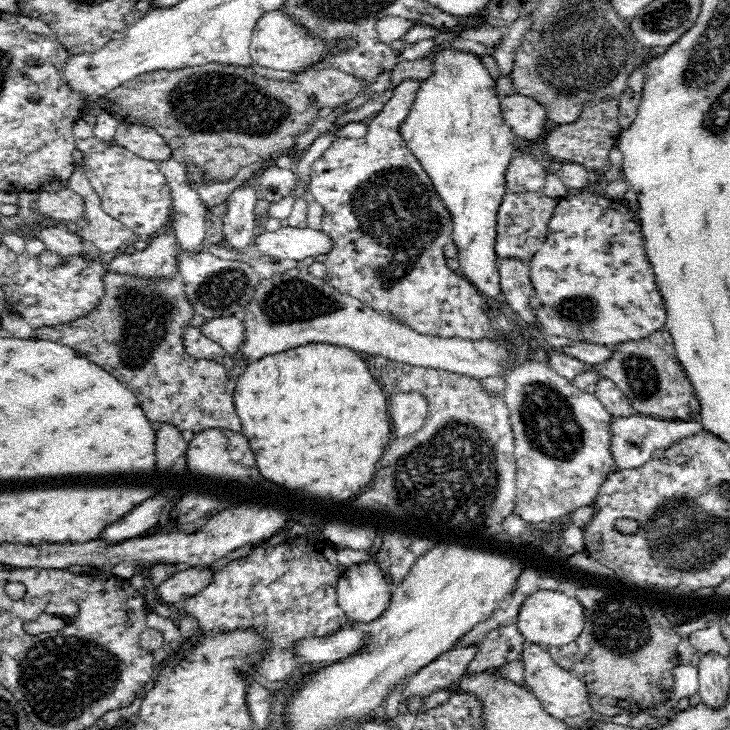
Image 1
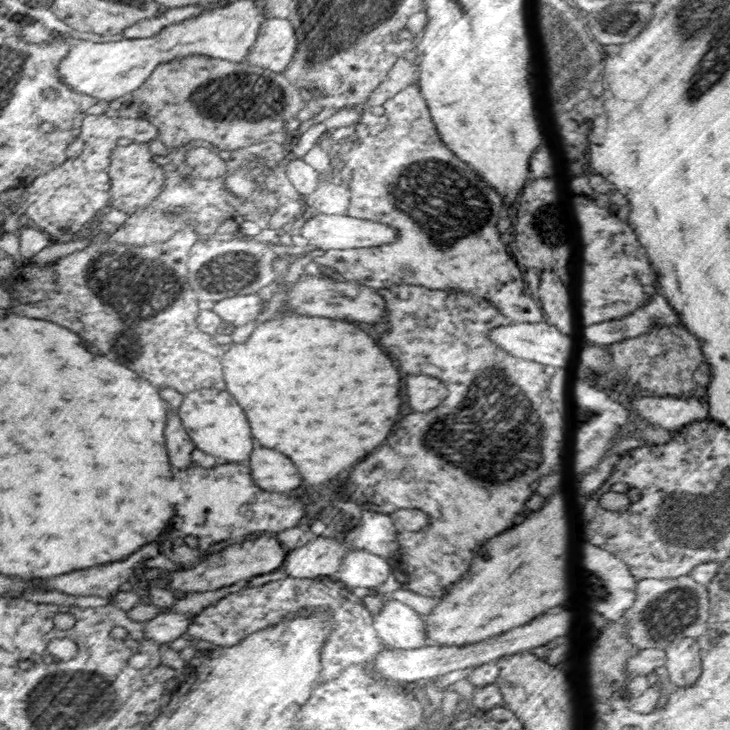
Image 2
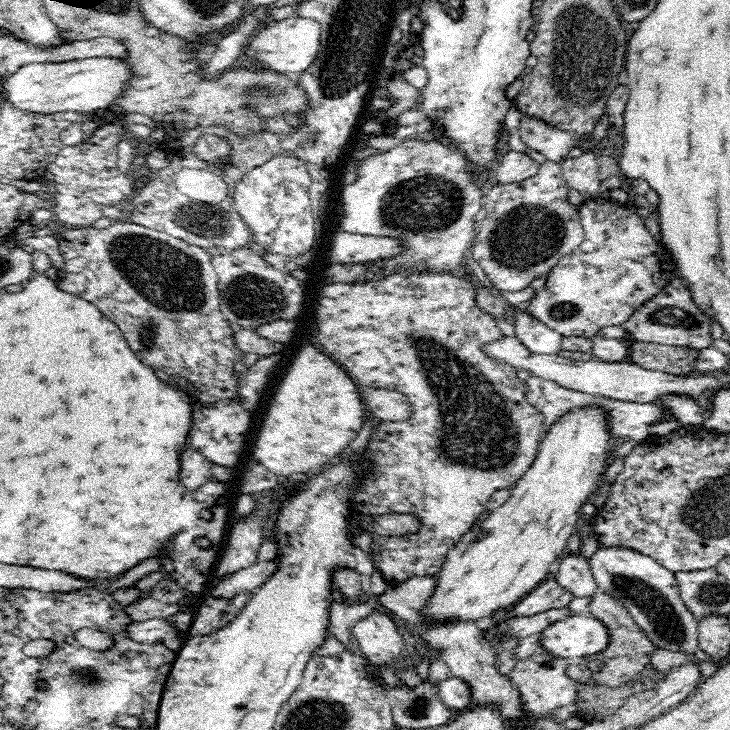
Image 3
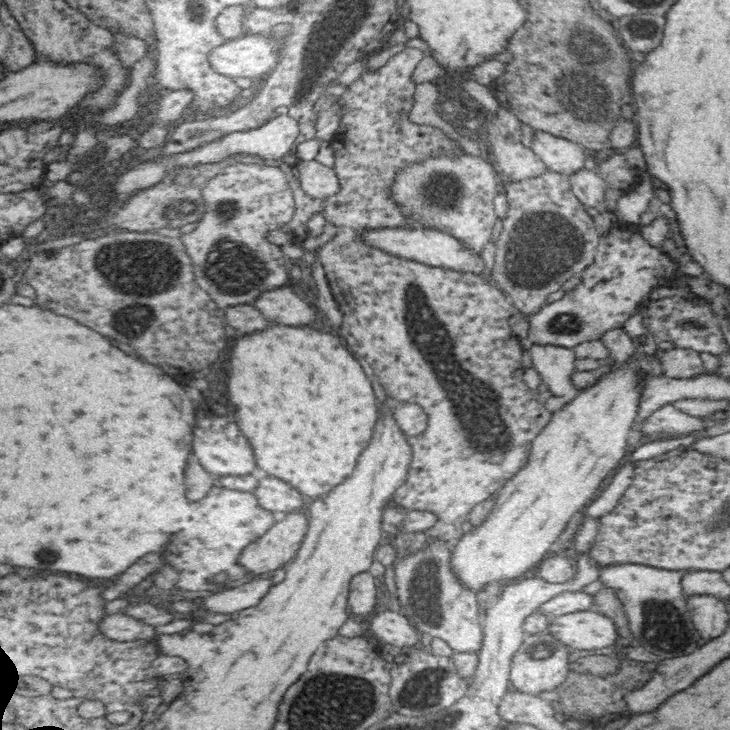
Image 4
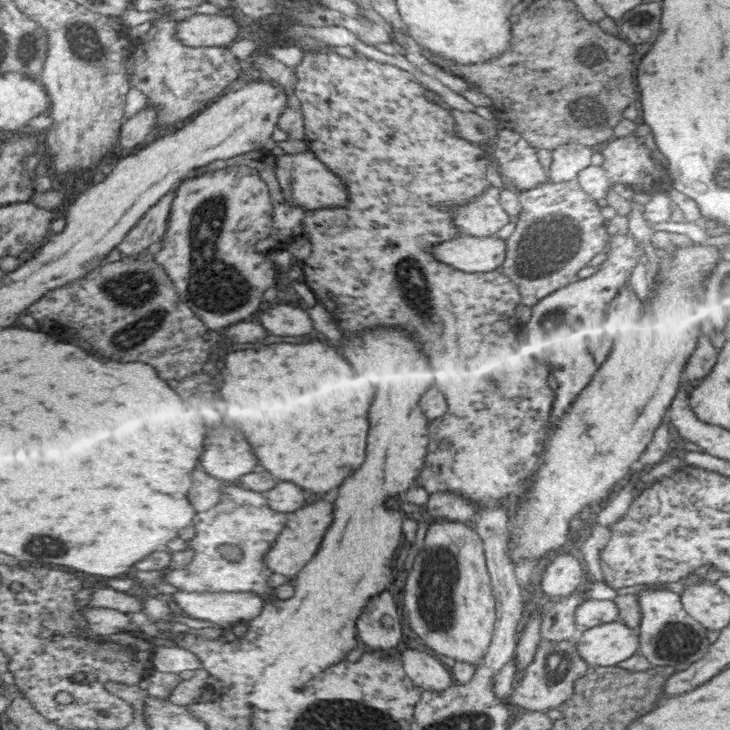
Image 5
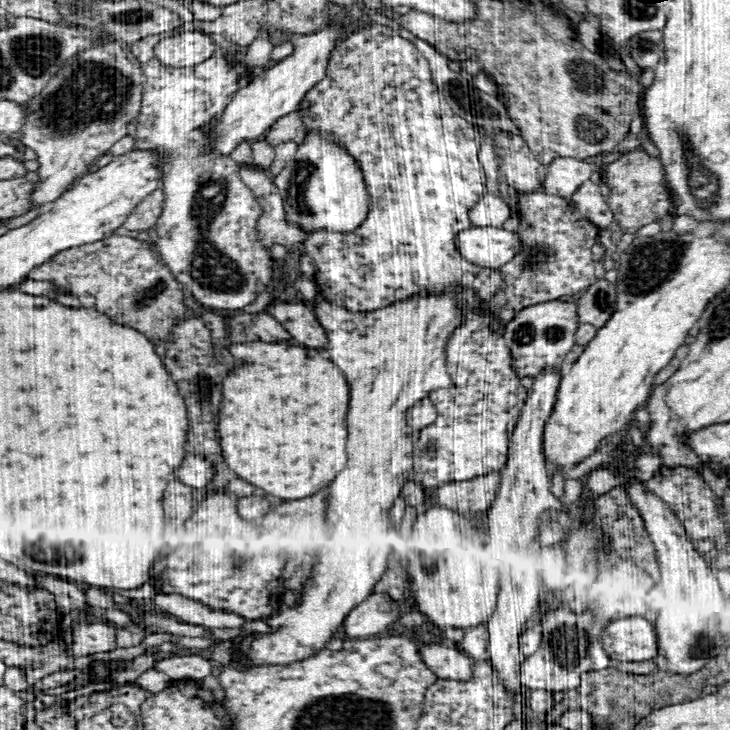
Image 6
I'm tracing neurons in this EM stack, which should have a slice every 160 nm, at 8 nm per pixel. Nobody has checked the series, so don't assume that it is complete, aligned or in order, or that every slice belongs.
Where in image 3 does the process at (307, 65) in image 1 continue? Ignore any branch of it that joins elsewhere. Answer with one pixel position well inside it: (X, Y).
(289, 47)

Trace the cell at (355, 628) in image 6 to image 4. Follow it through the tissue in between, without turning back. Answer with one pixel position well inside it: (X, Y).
(362, 597)

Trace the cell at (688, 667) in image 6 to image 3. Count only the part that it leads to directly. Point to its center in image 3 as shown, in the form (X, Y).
(650, 591)

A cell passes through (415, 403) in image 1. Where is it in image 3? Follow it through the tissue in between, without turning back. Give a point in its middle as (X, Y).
(390, 406)

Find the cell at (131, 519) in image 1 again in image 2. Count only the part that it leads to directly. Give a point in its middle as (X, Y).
(88, 582)

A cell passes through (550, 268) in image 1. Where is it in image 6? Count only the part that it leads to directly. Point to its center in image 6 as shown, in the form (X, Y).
(540, 337)

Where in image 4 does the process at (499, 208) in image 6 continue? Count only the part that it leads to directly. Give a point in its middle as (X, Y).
(460, 198)

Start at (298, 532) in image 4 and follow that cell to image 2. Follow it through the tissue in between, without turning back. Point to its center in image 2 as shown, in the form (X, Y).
(254, 557)

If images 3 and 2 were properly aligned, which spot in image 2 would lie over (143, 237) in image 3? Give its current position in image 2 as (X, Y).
(120, 245)

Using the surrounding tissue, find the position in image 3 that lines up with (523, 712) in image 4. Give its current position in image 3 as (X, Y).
(531, 724)

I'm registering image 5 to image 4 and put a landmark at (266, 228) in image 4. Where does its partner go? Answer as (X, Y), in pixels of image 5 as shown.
(244, 238)

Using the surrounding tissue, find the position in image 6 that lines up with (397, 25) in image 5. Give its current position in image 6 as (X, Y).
(388, 2)

